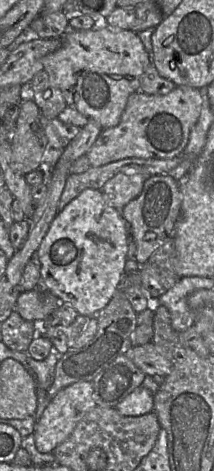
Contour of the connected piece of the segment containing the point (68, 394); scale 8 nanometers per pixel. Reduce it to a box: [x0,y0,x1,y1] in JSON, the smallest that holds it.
[36,381,95,454]

